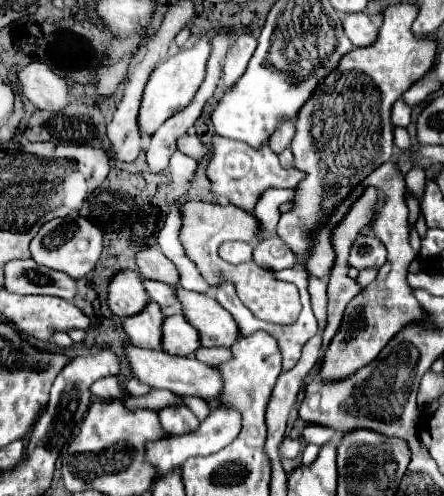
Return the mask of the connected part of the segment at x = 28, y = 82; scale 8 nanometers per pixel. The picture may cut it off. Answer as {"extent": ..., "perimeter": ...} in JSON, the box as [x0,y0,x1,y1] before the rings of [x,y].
{"extent":[19,61,69,111],"perimeter":[[[31,61],[19,73],[21,93],[43,111],[61,111],[69,103],[67,83],[47,63]]]}

